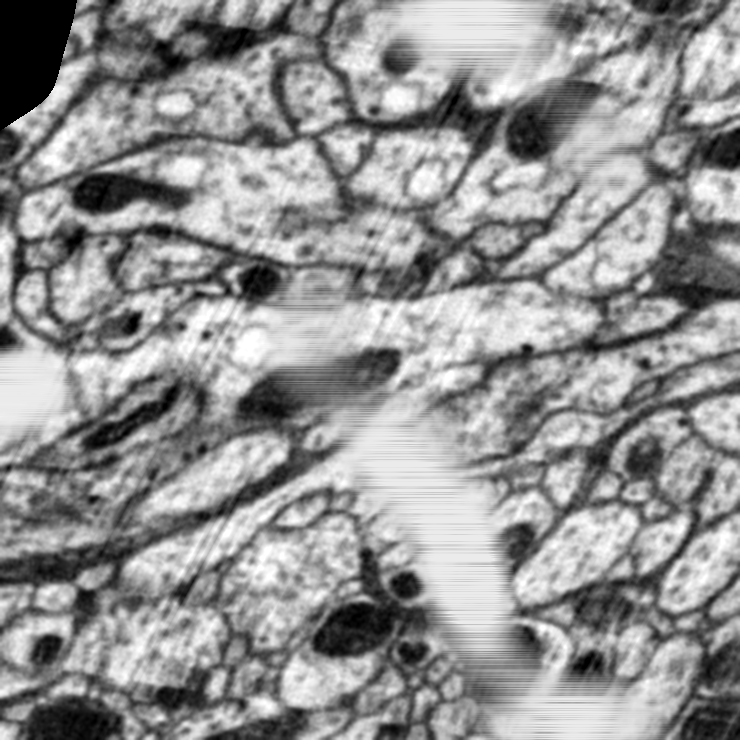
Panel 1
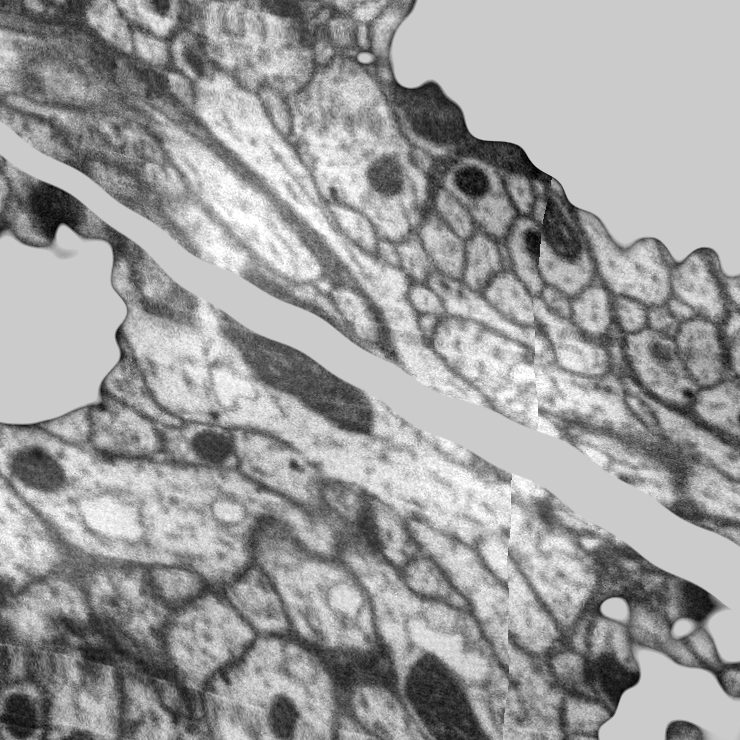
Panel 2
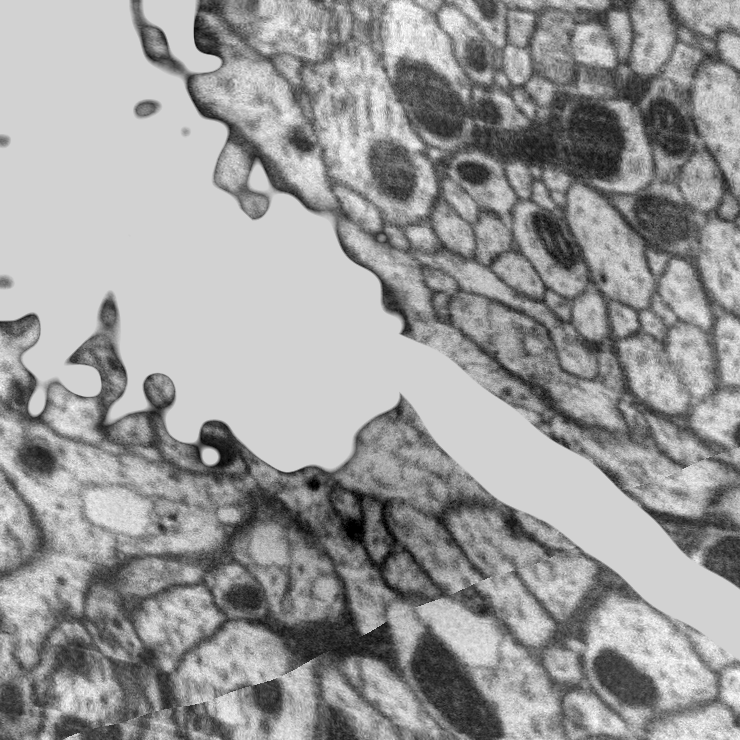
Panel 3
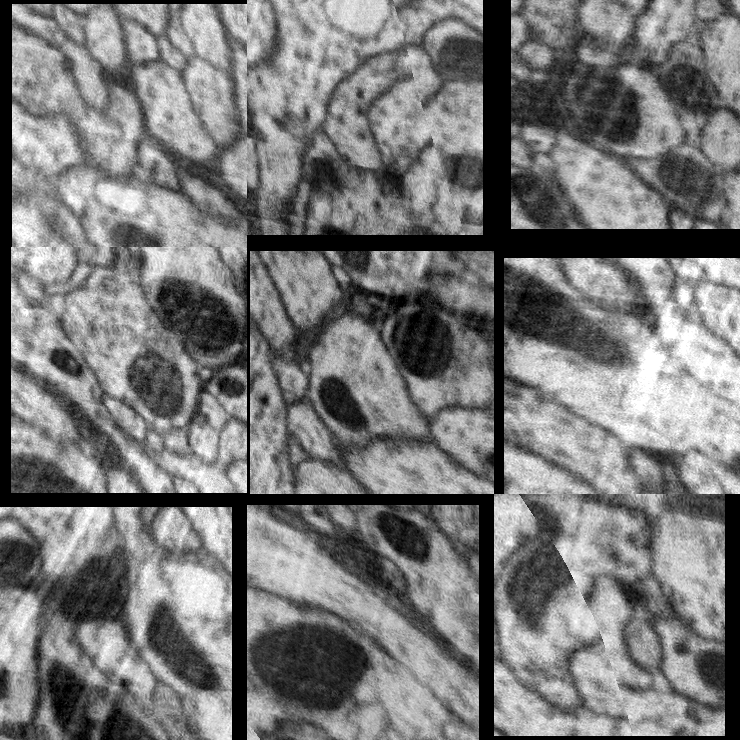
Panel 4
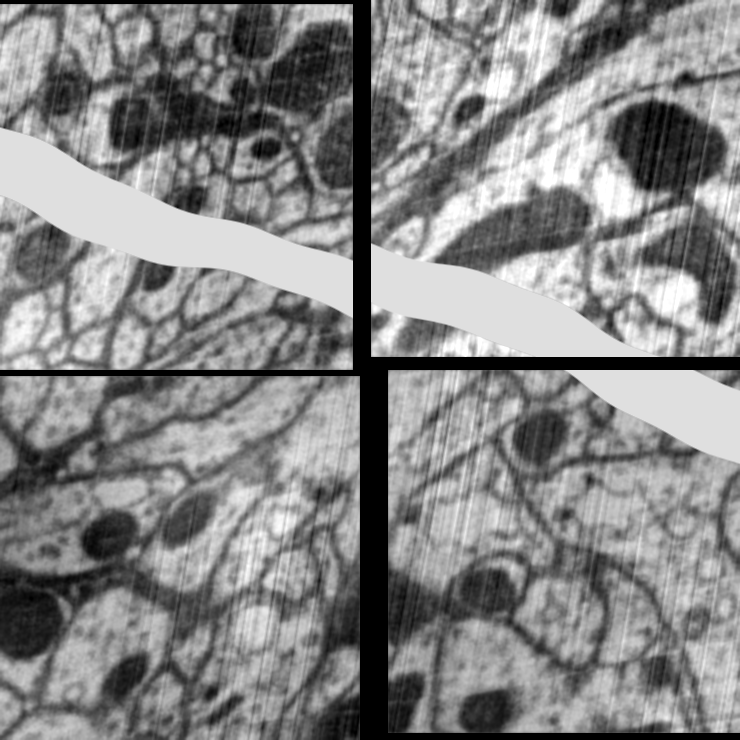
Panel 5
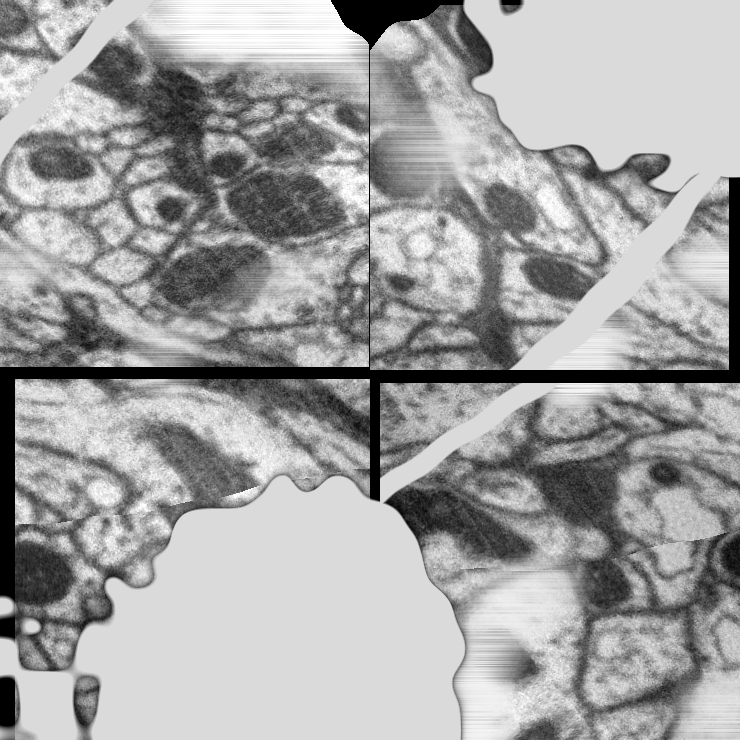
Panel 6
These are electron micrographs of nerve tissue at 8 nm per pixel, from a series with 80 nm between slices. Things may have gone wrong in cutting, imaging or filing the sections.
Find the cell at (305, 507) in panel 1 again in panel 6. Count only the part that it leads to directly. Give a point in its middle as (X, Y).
(199, 328)

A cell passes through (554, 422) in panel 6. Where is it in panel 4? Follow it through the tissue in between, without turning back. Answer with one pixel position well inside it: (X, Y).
(171, 527)

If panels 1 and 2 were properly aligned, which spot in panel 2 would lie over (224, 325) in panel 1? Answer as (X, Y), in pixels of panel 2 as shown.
(196, 396)

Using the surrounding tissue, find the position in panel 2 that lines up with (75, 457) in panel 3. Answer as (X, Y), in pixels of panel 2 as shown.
(72, 464)

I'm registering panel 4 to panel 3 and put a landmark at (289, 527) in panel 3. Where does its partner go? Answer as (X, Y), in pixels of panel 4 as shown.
(566, 492)

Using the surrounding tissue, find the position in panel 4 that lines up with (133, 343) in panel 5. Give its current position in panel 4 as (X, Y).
(97, 29)

